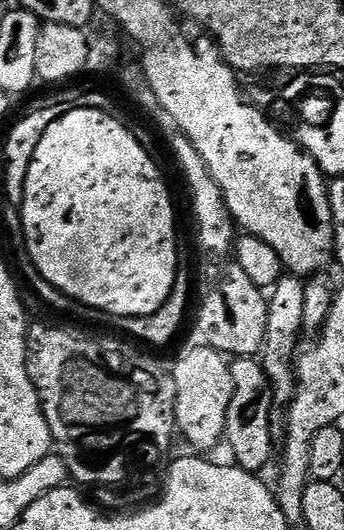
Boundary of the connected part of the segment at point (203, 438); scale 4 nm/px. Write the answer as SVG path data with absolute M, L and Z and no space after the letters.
M197 346L198 348L190 348L178 361L175 362L174 368L172 367L172 375L176 382L176 414L174 415L174 423L180 436L183 436L188 443L191 444L191 449L202 450L198 448L214 448L217 444L223 443L226 434L226 419L228 418L228 402L232 402L232 394L234 393L234 387L232 386L232 374L230 373L231 361L227 359L223 353L218 352L214 348L207 348L205 346Z

